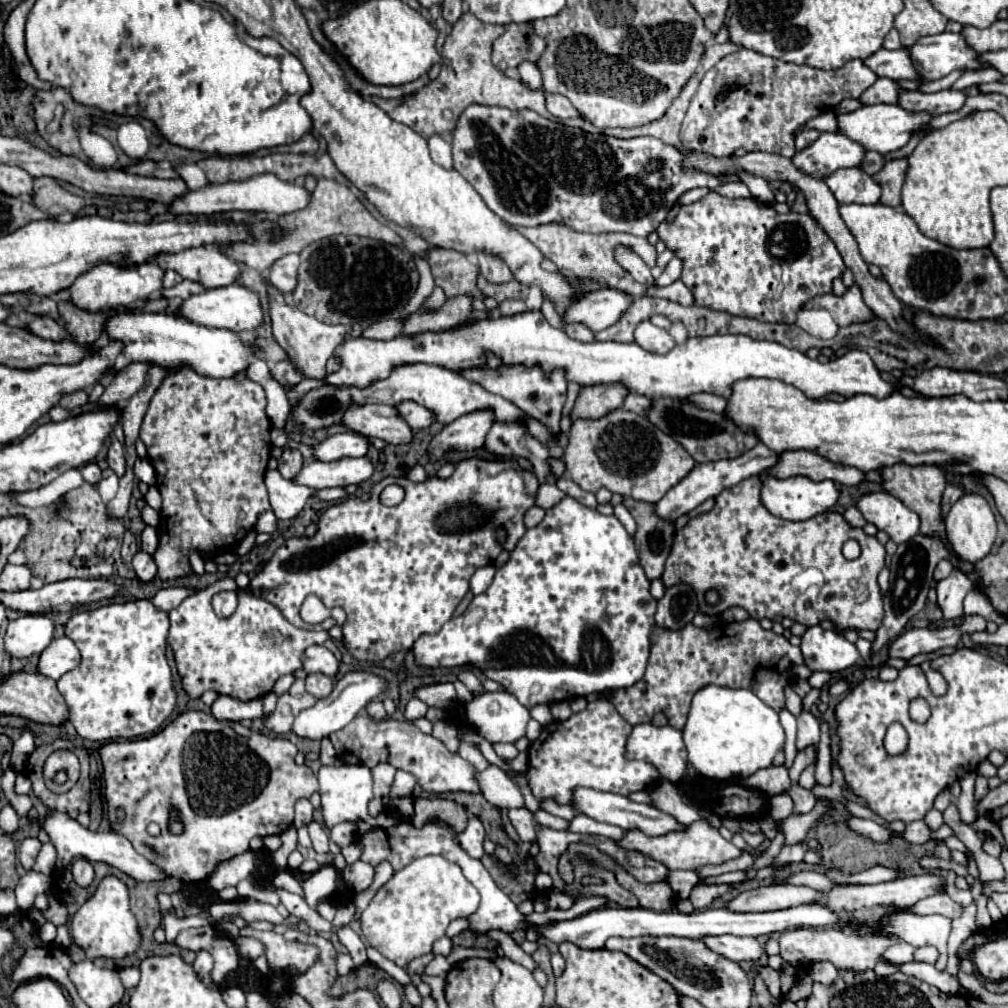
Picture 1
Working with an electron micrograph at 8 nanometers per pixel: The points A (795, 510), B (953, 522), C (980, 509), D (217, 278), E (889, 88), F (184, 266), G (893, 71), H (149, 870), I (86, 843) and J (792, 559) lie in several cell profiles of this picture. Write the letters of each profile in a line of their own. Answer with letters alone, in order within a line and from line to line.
A
B C
D F
E
G
H I
J

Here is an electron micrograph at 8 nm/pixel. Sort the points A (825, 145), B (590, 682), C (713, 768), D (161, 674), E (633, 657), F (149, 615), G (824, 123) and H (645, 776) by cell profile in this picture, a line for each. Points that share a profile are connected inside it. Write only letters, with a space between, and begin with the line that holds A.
A
B E
C
D F
G
H

